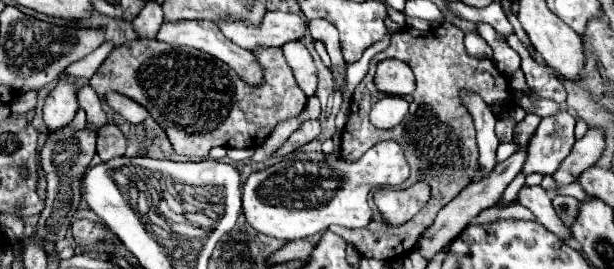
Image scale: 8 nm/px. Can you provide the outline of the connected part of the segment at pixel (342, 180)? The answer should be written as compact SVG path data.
M378 142L374 148L370 148L364 156L360 156L354 162L348 162L342 146L338 144L334 152L326 154L318 160L284 160L274 164L272 168L266 168L262 172L254 172L246 184L242 186L242 208L246 222L252 224L254 230L280 238L280 240L298 240L308 238L314 234L320 234L328 230L332 224L344 226L344 228L366 228L372 222L372 208L366 204L366 196L372 190L372 186L400 186L410 176L410 168L406 164L406 158L402 156L402 148L394 142Z

